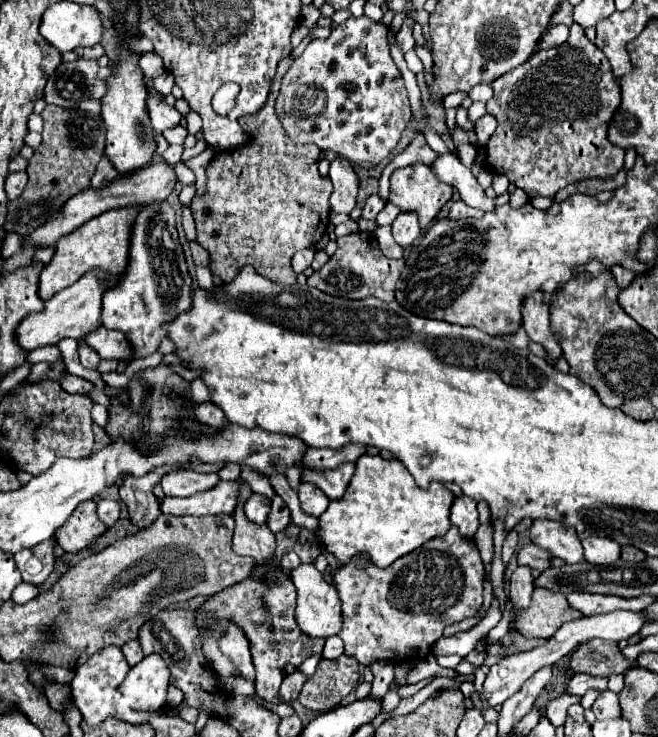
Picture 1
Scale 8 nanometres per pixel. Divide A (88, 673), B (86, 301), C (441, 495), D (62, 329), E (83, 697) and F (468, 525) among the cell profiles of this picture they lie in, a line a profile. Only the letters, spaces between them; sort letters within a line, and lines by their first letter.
A E
B D
C
F

